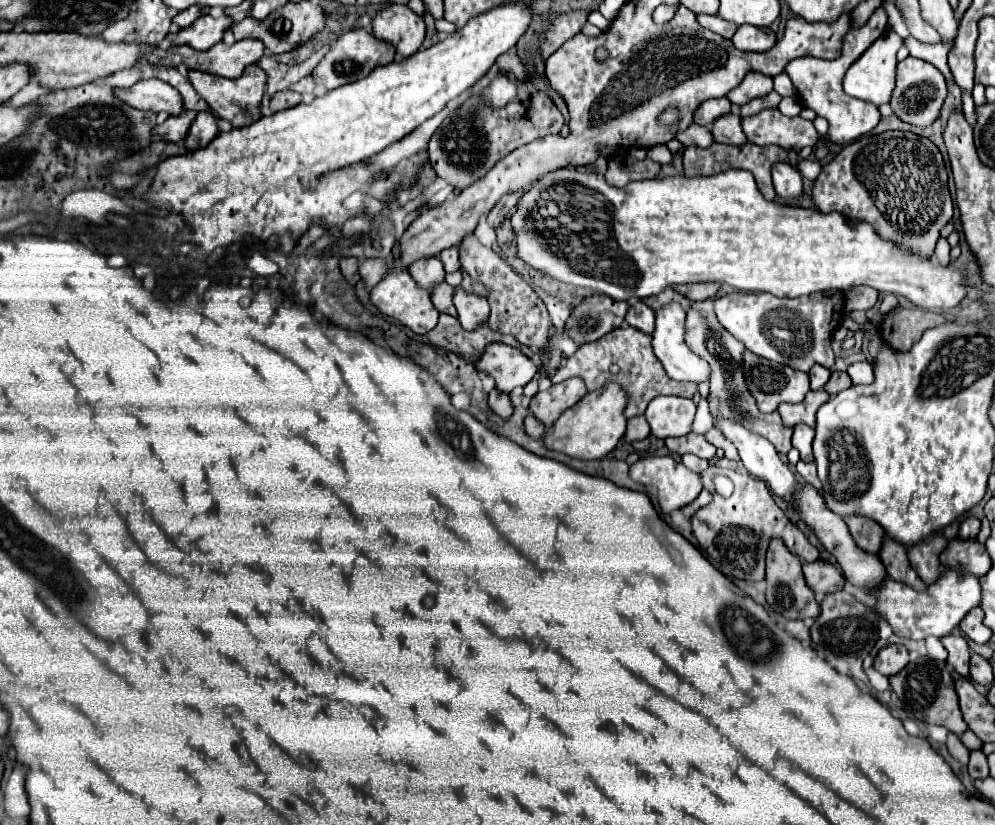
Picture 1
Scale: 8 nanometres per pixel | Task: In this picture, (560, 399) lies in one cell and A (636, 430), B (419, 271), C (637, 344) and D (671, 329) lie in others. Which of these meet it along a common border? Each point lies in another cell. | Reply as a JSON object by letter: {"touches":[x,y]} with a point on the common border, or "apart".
{"A":"apart","B":"apart","C":{"touches":[574,377]},"D":"apart"}

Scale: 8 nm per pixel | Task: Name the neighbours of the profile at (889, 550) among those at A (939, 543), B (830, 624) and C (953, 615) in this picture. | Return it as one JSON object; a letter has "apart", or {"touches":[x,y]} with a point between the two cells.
{"A":{"touches":[913,569]},"B":"apart","C":{"touches":[906,583]}}

